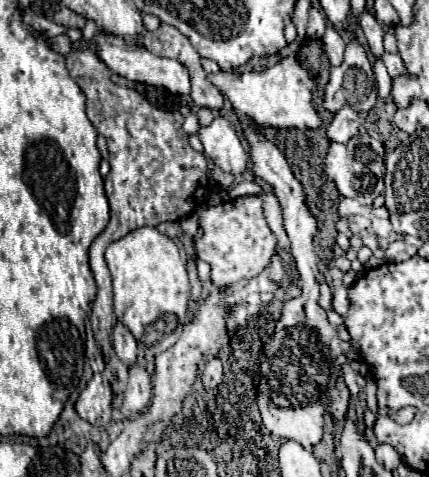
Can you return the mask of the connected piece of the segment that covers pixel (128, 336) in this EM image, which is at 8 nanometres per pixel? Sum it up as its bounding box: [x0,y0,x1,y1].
[112,321,138,365]

